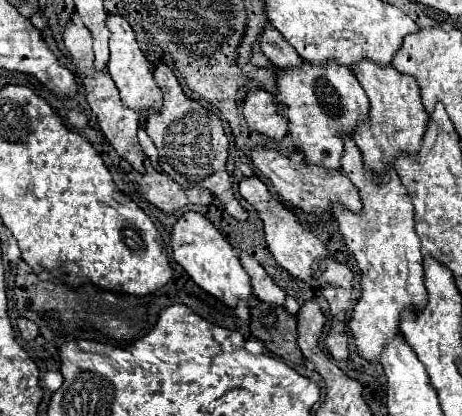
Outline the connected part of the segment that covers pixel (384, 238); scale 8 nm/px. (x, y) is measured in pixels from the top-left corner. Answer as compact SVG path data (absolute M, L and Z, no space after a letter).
M345 137L345 153L341 163L343 173L361 191L361 199L365 203L365 211L361 211L361 215L353 215L343 207L333 207L333 215L347 241L347 247L361 269L361 297L351 313L349 331L353 333L359 355L371 363L381 363L381 353L389 341L399 335L401 313L407 307L421 311L421 307L427 305L421 241L415 233L411 199L393 169L387 169L383 177L373 177L363 169L361 151L349 137Z

